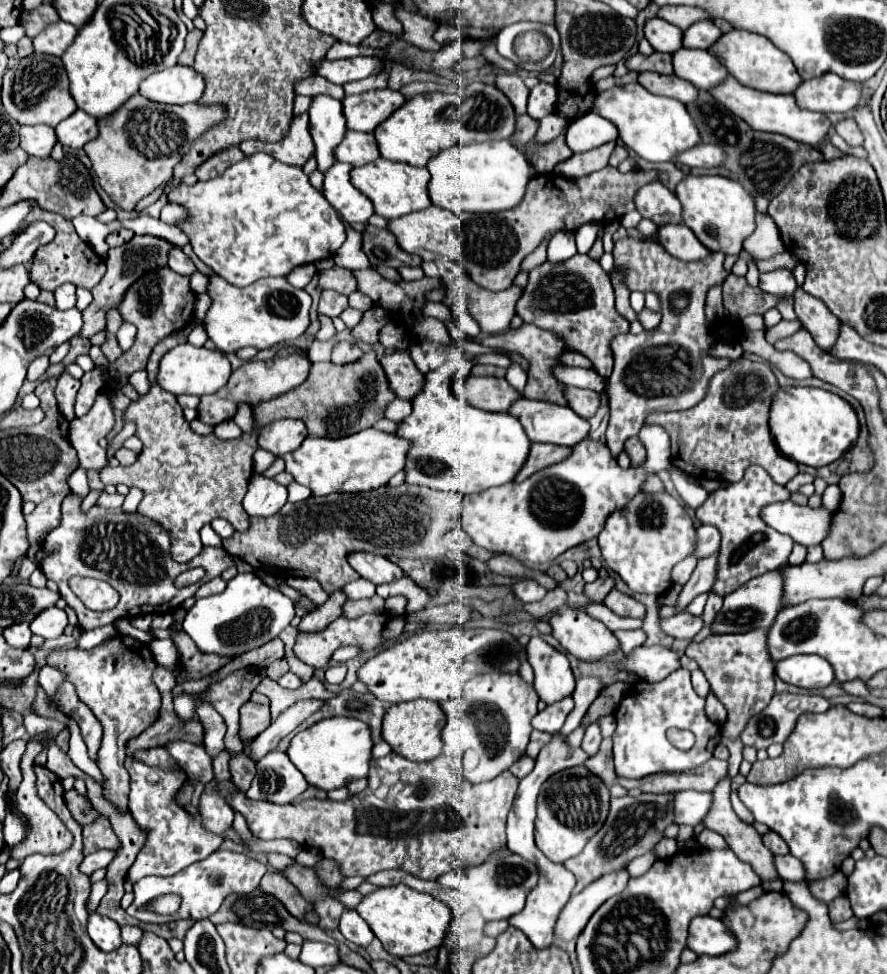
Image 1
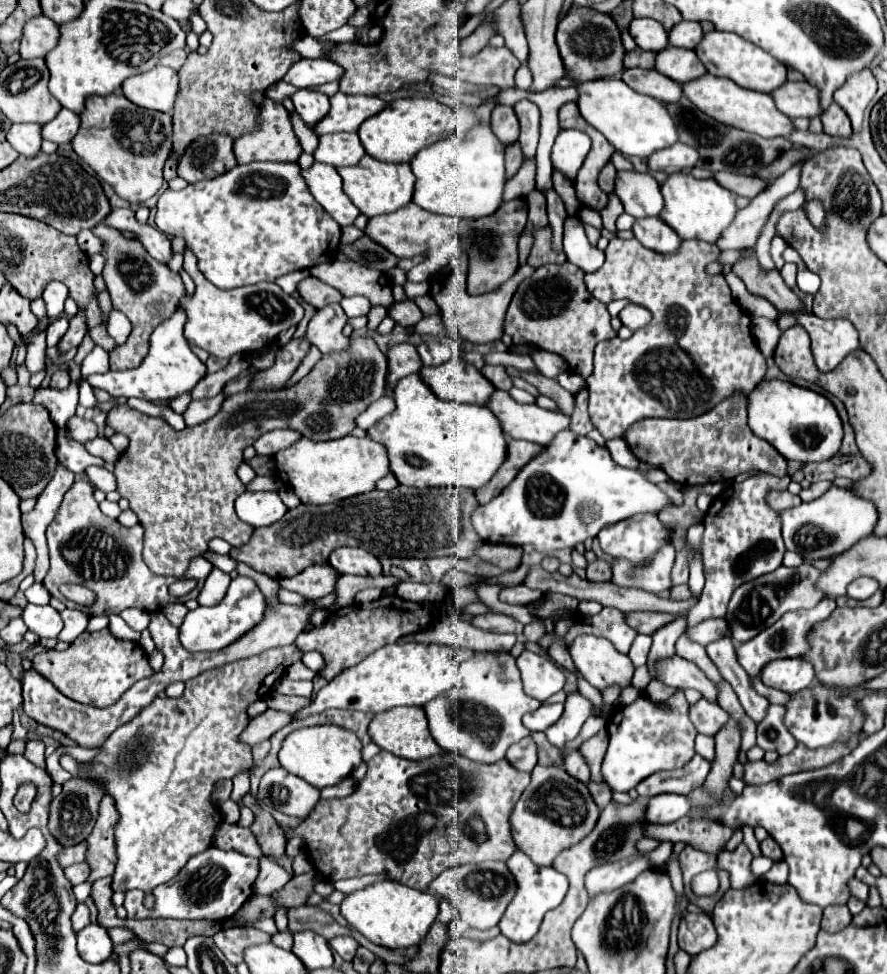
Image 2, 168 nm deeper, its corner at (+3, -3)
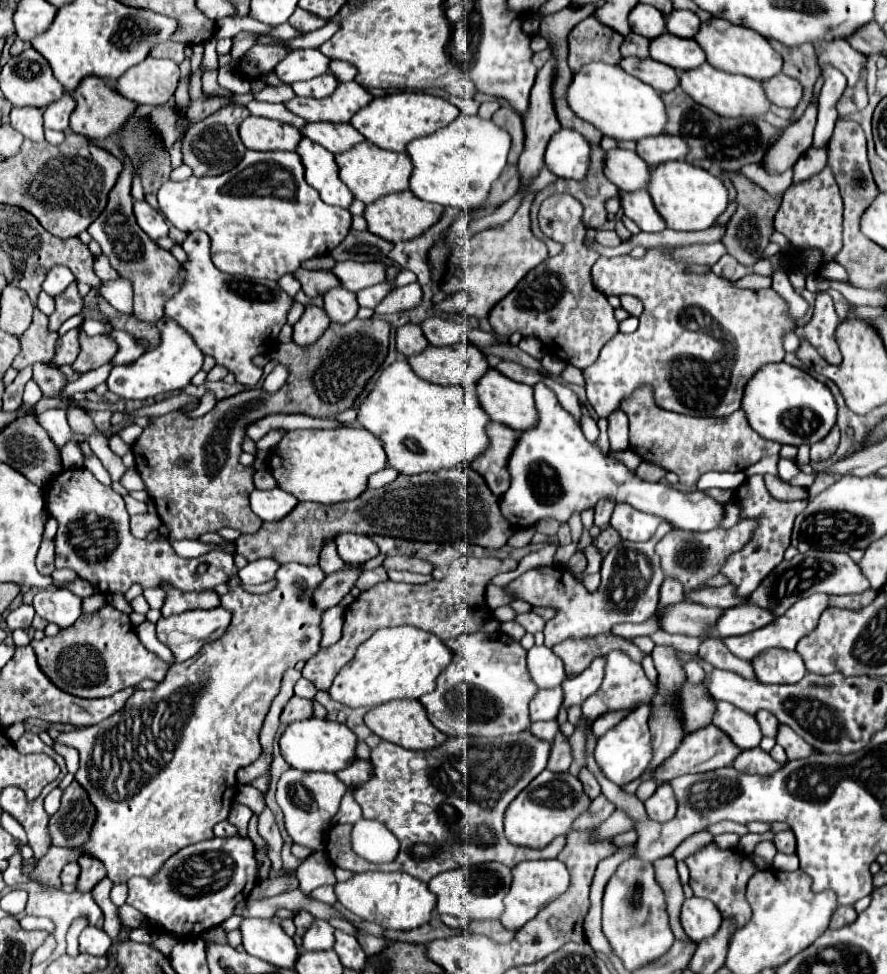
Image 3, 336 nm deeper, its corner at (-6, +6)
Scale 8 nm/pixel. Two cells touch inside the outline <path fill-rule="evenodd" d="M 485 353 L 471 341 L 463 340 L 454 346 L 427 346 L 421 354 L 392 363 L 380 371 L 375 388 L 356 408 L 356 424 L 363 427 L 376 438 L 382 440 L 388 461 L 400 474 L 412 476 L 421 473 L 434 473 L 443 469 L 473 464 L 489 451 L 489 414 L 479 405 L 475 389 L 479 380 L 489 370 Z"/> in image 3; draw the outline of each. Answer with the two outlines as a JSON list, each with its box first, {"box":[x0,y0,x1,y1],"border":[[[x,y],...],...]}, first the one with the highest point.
[{"box":[408,340,489,392],"border":[[[467,340],[449,347],[429,345],[425,350],[422,350],[421,354],[409,357],[408,361],[417,376],[424,378],[427,382],[441,386],[461,386],[472,392],[475,392],[479,380],[489,370],[485,353],[477,346],[474,346],[471,341],[467,342]]]},{"box":[356,359,492,475],"border":[[[408,359],[394,362],[384,368],[378,378],[374,390],[356,408],[358,413],[356,424],[382,440],[388,458],[387,465],[395,468],[399,475],[434,473],[462,466],[469,468],[473,462],[488,453],[490,445],[488,425],[492,420],[479,405],[475,392],[461,386],[441,386],[427,382],[417,376]]]}]

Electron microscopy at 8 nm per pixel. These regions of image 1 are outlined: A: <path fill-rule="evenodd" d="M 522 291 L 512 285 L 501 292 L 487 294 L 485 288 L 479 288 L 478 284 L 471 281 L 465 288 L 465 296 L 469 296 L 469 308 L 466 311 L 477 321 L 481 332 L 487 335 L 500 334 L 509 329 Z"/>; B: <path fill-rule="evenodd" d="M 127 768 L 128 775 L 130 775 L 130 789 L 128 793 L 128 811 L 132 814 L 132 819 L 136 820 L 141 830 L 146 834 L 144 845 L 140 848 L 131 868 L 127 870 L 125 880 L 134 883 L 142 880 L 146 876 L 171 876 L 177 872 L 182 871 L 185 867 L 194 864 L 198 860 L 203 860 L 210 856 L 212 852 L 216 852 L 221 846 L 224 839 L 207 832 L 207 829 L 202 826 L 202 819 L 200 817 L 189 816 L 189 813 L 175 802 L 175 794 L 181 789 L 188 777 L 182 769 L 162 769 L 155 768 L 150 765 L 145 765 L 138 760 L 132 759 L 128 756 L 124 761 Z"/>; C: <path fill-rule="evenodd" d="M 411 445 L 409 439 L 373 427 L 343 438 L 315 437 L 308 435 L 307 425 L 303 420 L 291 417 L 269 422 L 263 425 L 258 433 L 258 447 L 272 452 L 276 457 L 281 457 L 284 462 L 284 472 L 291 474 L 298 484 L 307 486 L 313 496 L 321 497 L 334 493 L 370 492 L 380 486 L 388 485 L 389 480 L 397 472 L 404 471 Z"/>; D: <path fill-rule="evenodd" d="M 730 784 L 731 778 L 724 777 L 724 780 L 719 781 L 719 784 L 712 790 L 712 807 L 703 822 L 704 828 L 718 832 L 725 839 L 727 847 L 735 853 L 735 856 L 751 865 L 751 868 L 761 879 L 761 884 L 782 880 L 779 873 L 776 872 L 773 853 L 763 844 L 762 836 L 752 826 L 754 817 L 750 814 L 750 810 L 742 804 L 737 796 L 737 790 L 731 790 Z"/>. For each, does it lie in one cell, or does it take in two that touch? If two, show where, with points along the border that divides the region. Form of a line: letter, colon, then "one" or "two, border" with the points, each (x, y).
A: one
B: one
C: two, border (308, 435), (292, 451), (287, 451), (279, 456)
D: two, border (732, 791), (729, 795), (732, 809), (743, 821), (751, 824)

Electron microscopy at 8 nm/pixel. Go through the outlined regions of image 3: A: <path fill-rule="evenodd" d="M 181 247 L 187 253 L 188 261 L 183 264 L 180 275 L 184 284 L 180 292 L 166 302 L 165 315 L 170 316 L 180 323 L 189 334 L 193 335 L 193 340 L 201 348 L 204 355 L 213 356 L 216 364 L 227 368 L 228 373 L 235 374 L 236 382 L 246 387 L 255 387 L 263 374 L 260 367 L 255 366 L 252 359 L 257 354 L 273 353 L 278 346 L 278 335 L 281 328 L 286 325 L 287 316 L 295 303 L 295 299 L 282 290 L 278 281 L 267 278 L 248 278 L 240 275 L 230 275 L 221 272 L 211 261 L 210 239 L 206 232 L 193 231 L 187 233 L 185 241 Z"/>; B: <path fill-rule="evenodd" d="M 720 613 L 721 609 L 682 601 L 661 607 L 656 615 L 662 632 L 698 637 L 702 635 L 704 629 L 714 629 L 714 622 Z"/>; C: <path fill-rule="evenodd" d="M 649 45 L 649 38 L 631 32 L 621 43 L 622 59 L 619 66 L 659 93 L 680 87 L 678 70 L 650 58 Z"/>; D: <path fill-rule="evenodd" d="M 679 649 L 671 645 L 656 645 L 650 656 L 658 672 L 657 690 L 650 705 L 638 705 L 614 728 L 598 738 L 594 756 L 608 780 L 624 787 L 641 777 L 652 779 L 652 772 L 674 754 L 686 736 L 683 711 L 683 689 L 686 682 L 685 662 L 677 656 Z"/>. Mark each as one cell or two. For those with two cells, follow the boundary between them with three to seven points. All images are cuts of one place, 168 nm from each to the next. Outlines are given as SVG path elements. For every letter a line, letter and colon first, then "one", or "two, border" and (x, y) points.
A: one
B: one
C: two, border (622, 57), (636, 57), (649, 58)
D: two, border (650, 705), (647, 724), (653, 753), (651, 764), (641, 777)

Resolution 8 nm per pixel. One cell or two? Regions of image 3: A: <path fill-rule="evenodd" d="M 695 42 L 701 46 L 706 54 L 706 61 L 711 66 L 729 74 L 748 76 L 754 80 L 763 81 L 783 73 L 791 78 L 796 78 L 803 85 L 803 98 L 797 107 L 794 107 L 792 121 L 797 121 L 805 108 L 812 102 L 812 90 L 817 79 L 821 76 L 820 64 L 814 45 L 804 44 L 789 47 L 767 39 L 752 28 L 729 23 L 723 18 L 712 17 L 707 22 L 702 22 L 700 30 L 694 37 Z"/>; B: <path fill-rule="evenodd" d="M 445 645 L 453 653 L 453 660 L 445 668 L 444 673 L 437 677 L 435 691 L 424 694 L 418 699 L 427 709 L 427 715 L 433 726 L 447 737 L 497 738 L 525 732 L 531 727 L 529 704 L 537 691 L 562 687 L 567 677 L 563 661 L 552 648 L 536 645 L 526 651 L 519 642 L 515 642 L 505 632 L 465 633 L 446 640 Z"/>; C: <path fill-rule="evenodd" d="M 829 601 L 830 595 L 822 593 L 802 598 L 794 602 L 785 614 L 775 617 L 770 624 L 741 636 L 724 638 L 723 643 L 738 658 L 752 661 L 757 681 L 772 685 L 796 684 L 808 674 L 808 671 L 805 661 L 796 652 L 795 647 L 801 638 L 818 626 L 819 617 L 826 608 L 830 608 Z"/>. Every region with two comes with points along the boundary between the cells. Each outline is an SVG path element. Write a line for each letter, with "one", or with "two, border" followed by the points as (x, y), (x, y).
A: two, border (769, 39), (770, 45), (783, 60), (782, 72)
B: two, border (527, 651), (525, 655), (526, 668), (530, 678), (539, 689)
C: two, border (794, 650), (767, 648), (751, 660)

